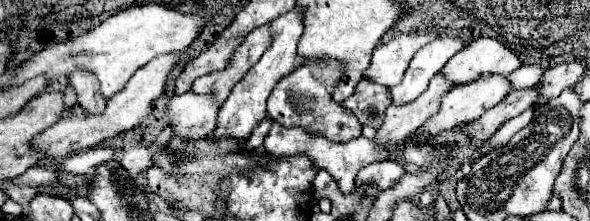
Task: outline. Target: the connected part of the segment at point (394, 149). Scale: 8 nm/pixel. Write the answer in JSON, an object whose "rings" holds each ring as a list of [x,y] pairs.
{"rings":[[[437,73],[437,75],[431,79],[427,91],[423,91],[411,105],[399,105],[399,107],[397,107],[397,105],[389,105],[389,107],[387,107],[385,119],[383,119],[381,127],[377,129],[375,143],[377,143],[381,149],[387,149],[387,151],[391,153],[391,159],[397,161],[399,165],[403,165],[405,171],[411,173],[418,173],[420,171],[417,165],[403,161],[403,145],[405,145],[405,141],[419,129],[419,125],[423,125],[423,121],[427,121],[427,117],[431,117],[431,113],[435,113],[435,109],[439,109],[439,101],[441,101],[441,97],[443,97],[449,89],[451,89],[451,85],[447,85],[447,81],[443,81],[443,75]]]}

